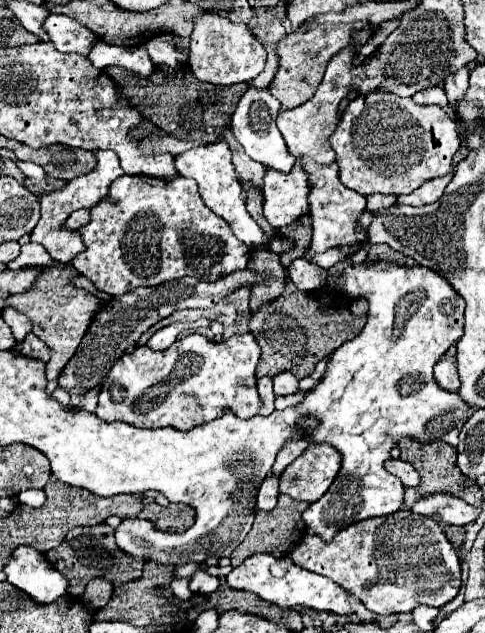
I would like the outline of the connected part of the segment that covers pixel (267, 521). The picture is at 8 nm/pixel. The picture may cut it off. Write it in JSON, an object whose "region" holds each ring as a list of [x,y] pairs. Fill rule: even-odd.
{"region":[[[280,495],[278,505],[272,511],[268,511],[268,513],[256,511],[256,521],[252,525],[252,531],[248,533],[248,539],[230,555],[230,565],[238,567],[246,557],[254,555],[254,553],[270,553],[270,555],[276,555],[276,557],[286,557],[288,549],[296,541],[300,541],[306,533],[306,527],[304,527],[304,521],[302,521],[302,513],[306,509],[308,509],[308,503],[294,501],[288,495]]]}

